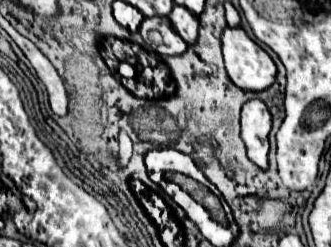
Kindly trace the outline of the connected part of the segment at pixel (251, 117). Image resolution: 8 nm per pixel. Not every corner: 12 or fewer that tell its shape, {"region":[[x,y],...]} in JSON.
{"region":[[258,99],[242,107],[248,159],[268,169],[272,117]]}

